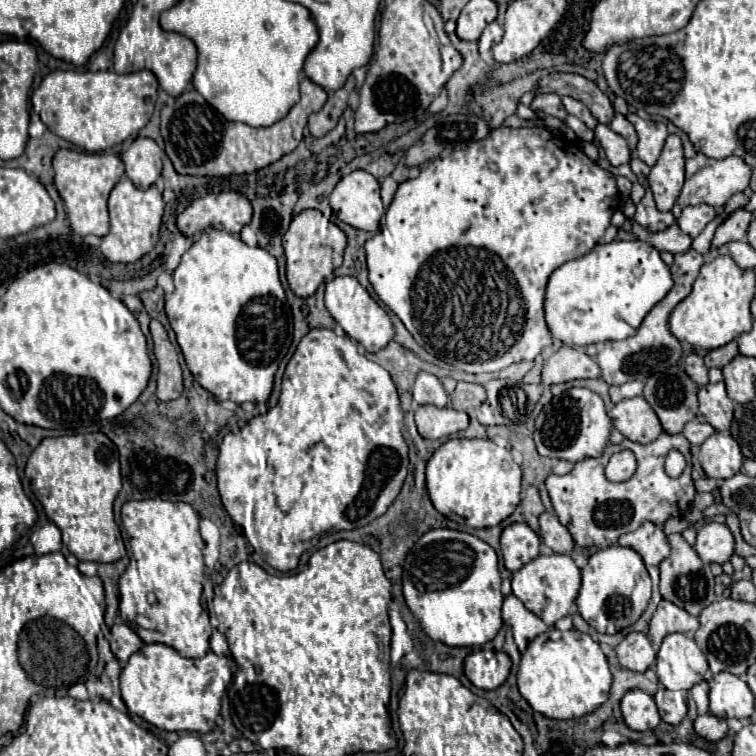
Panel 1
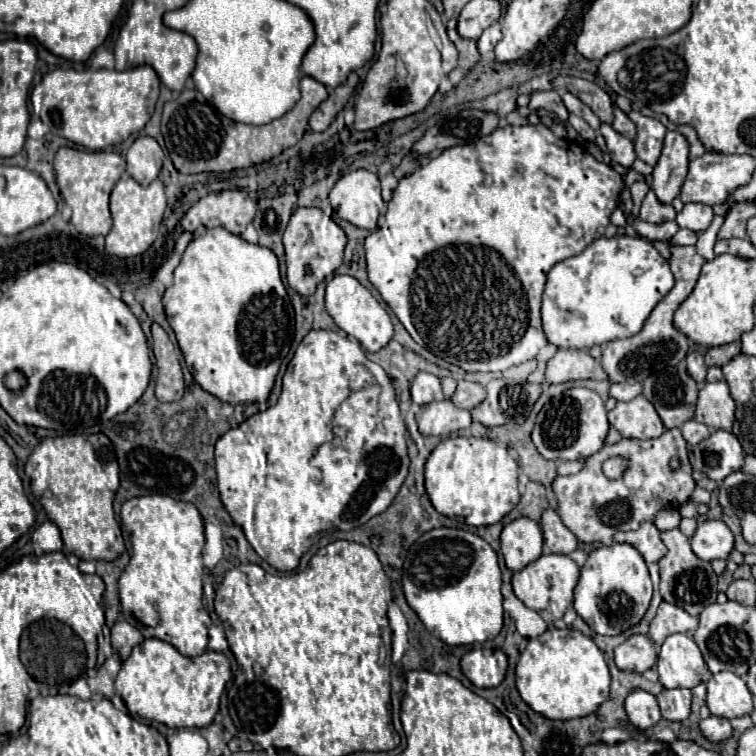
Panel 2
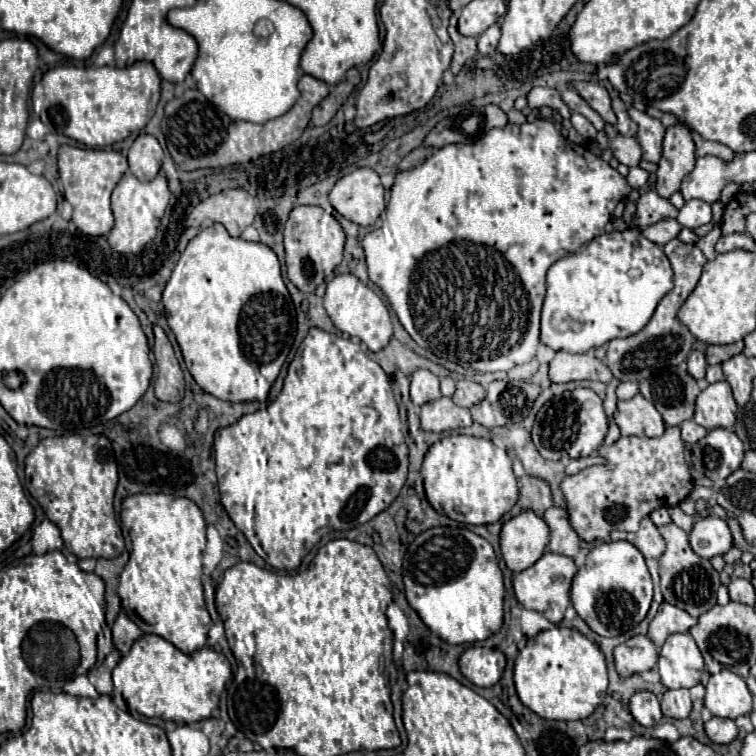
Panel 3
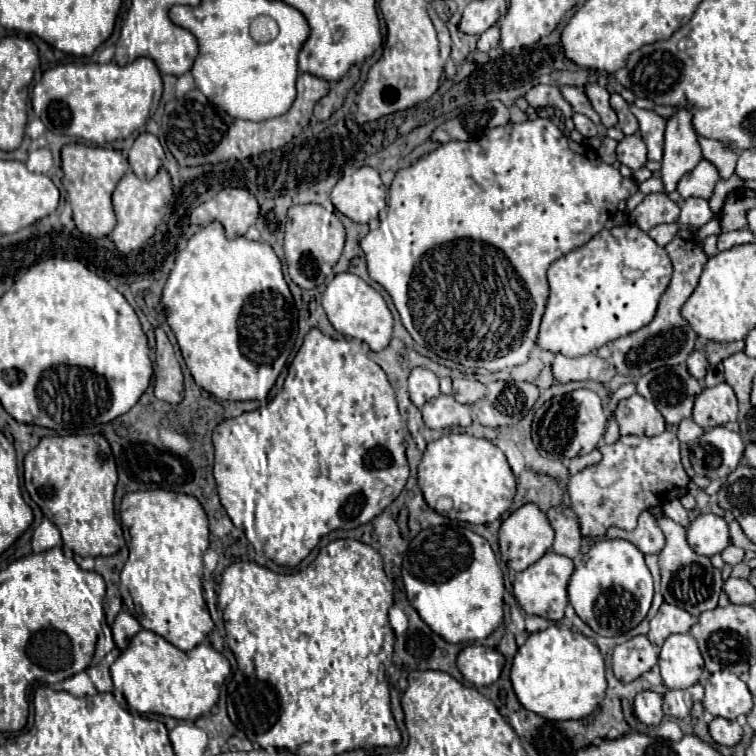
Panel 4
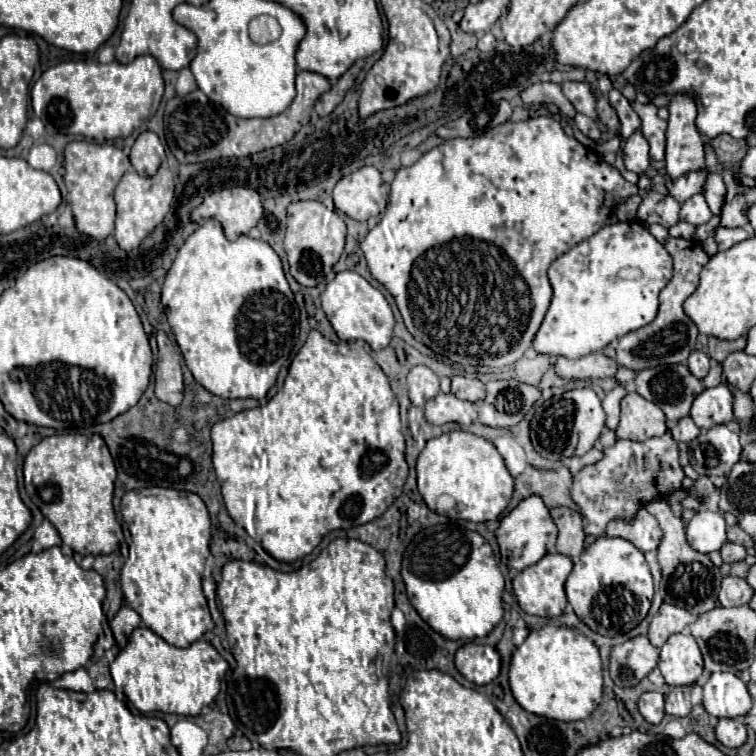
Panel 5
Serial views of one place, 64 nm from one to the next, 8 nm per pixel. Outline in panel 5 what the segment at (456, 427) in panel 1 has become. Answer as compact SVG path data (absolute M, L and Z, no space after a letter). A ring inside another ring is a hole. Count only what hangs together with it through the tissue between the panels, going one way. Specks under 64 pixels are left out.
M438 394L426 404L426 418L430 424L458 422L468 426L472 422L472 412L474 404L458 400L454 394Z

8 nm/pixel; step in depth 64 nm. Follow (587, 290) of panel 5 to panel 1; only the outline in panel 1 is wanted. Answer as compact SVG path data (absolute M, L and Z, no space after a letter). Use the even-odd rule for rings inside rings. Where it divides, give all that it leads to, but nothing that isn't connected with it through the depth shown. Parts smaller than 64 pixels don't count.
M642 240L596 244L586 256L558 266L546 288L544 312L554 340L566 346L588 346L634 336L644 316L670 292L674 280L658 250Z

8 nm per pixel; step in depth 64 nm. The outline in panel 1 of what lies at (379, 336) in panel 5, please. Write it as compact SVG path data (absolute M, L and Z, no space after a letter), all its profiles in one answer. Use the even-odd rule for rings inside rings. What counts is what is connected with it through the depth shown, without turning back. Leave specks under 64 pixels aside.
M336 276L326 282L326 308L332 318L344 328L344 332L356 342L360 342L366 352L378 352L394 338L394 328L388 312L352 276Z

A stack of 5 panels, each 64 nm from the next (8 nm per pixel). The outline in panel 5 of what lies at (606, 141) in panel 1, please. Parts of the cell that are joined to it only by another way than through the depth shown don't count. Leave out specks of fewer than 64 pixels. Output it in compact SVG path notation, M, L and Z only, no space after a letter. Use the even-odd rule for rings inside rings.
M636 130L626 142L624 142L624 166L626 170L632 170L636 174L644 174L650 168L650 154L648 154L648 140L642 136L640 130Z

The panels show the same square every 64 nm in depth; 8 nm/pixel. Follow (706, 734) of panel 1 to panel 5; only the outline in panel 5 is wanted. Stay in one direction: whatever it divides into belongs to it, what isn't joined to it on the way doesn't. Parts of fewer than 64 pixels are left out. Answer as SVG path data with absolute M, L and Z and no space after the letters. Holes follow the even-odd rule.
M720 718L716 726L716 738L728 748L740 748L746 744L746 726L736 718Z

